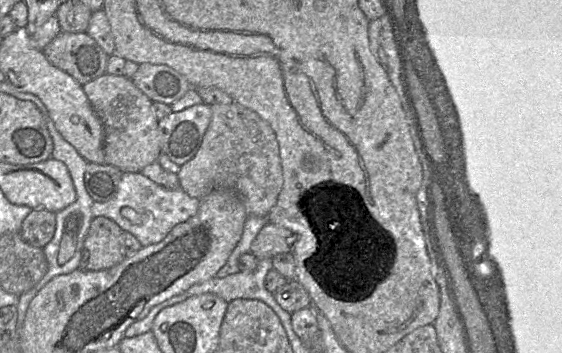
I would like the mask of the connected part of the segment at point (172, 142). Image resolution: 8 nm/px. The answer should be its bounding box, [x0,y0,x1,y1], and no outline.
[158,102,211,166]

